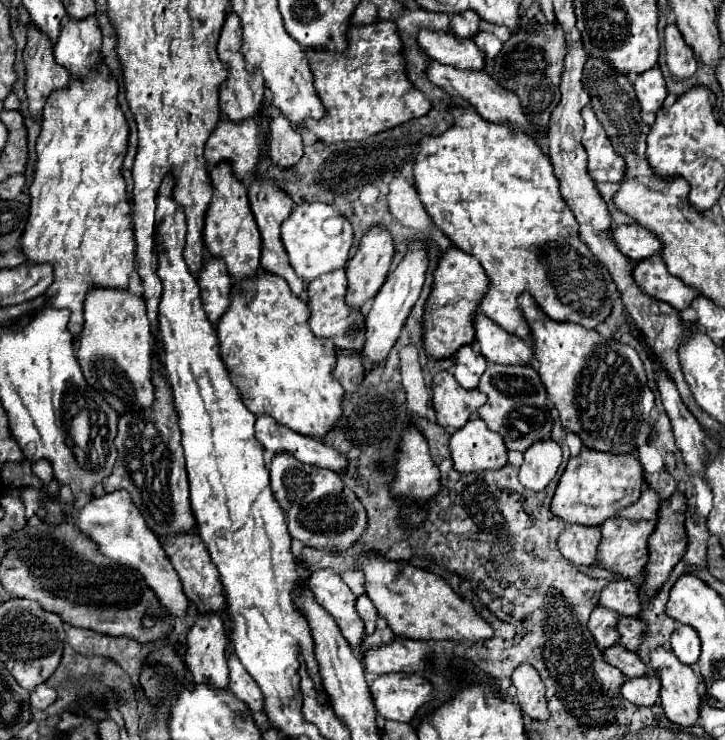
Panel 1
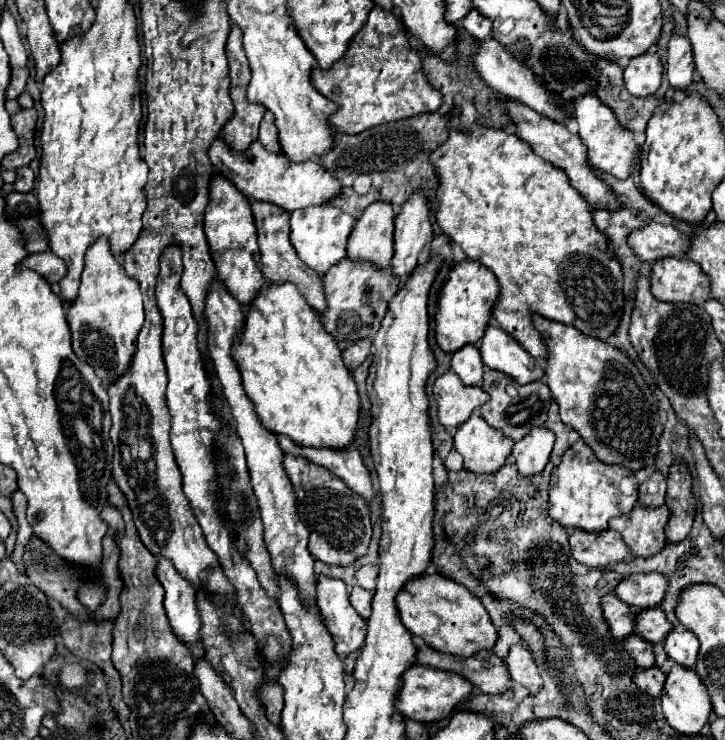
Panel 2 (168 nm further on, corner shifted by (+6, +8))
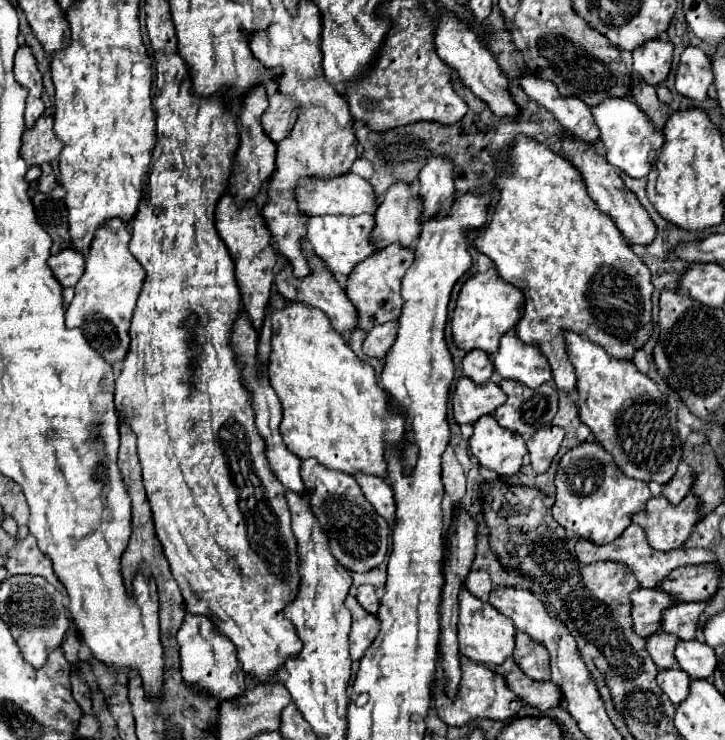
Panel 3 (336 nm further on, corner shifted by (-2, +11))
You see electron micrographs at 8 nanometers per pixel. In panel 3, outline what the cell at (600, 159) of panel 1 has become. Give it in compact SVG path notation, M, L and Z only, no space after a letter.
M630 98L602 100L598 106L592 108L592 116L600 130L600 140L606 148L608 162L632 178L646 178L654 164L656 152L664 142L664 136L654 130L648 116Z

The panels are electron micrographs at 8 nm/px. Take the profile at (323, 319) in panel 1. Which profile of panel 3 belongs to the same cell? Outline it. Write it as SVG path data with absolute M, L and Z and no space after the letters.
M390 244L360 264L350 272L346 280L346 294L350 302L358 310L358 328L364 332L370 332L378 324L386 324L392 320L398 320L400 308L402 308L402 298L400 298L400 284L406 274L406 270L412 266L414 254L408 248L402 248L398 244Z

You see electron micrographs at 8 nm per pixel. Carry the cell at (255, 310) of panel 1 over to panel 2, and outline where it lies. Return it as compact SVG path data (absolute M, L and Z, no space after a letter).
M292 283L270 285L266 293L258 293L258 297L248 305L246 325L234 343L232 355L238 361L246 395L256 405L256 413L268 431L286 435L300 447L316 449L346 449L354 441L360 415L360 397L354 377L344 365L342 351L338 349L334 337L326 333L320 317L316 317L312 307L308 307L306 299Z

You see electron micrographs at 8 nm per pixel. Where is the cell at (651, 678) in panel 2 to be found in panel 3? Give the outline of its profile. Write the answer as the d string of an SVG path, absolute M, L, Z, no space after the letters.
M668 668L668 670L660 670L656 676L660 688L668 694L668 698L674 704L680 704L686 696L688 696L688 684L690 684L690 676L684 670L678 668Z

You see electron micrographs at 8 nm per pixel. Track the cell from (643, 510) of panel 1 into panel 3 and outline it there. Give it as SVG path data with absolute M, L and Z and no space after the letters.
M680 462L676 474L672 476L672 480L668 484L662 486L662 496L670 502L670 504L678 504L688 492L690 486L694 482L694 472L686 462Z

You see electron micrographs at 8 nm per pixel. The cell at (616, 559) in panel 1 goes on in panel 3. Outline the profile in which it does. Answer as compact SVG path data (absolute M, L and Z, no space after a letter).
M688 494L680 504L672 506L662 496L650 498L646 508L632 516L632 522L644 528L654 550L674 550L686 542L698 522L698 500Z

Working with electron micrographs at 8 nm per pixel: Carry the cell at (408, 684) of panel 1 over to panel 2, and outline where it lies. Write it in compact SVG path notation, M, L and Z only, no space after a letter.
M410 667L402 675L402 691L398 695L398 711L402 711L408 719L416 719L422 723L432 723L432 721L442 721L450 715L452 709L458 707L458 703L470 699L478 689L462 675L456 675L452 671L440 671L432 667Z

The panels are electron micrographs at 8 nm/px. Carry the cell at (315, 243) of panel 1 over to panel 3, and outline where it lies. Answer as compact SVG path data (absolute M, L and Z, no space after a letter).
M360 214L360 216L306 216L306 240L310 248L326 262L328 270L336 276L348 276L350 270L370 256L374 246L370 244L370 230L374 226L374 218L370 214Z

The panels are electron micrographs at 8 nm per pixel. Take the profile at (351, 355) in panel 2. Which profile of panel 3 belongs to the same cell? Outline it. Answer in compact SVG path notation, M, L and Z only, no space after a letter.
M396 322L380 324L368 332L368 336L362 344L362 352L370 358L382 360L386 356L388 348L394 344L394 338L396 338Z

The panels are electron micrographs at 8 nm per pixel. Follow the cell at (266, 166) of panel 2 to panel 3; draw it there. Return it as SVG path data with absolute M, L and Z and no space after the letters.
M346 172L344 176L332 176L328 180L316 180L316 176L300 180L300 188L296 188L296 202L304 214L374 214L376 212L376 196L368 180L360 178L354 172Z

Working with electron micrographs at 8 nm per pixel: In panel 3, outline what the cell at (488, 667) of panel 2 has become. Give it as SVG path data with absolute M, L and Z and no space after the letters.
M512 658L504 660L504 664L500 666L494 666L494 672L500 674L508 688L512 692L516 692L516 696L520 696L522 702L546 712L554 706L560 704L562 700L562 694L560 694L560 688L552 682L536 682L532 678L528 678Z

